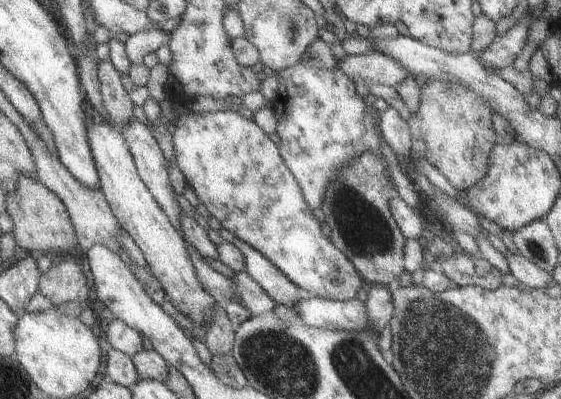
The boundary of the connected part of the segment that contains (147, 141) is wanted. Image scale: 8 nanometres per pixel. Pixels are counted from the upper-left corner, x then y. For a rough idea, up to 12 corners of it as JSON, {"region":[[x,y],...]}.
{"region":[[134,117],[121,132],[140,179],[180,232],[183,210],[153,130]]}

